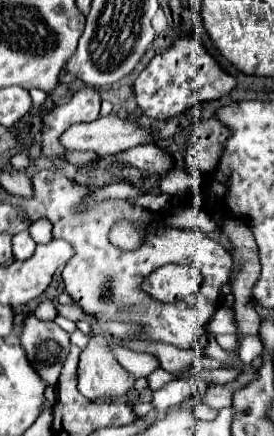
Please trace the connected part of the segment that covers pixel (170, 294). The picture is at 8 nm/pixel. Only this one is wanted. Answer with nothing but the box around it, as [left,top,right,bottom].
[141,263,203,303]

